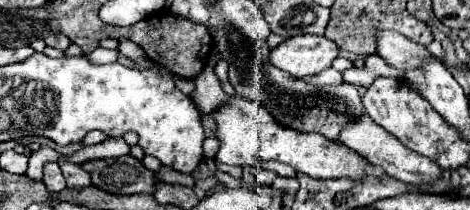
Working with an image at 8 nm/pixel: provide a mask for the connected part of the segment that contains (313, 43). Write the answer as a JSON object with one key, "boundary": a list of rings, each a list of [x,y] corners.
{"boundary":[[[292,36],[270,52],[276,68],[290,72],[296,78],[314,76],[332,66],[338,58],[338,46],[326,36]]]}

